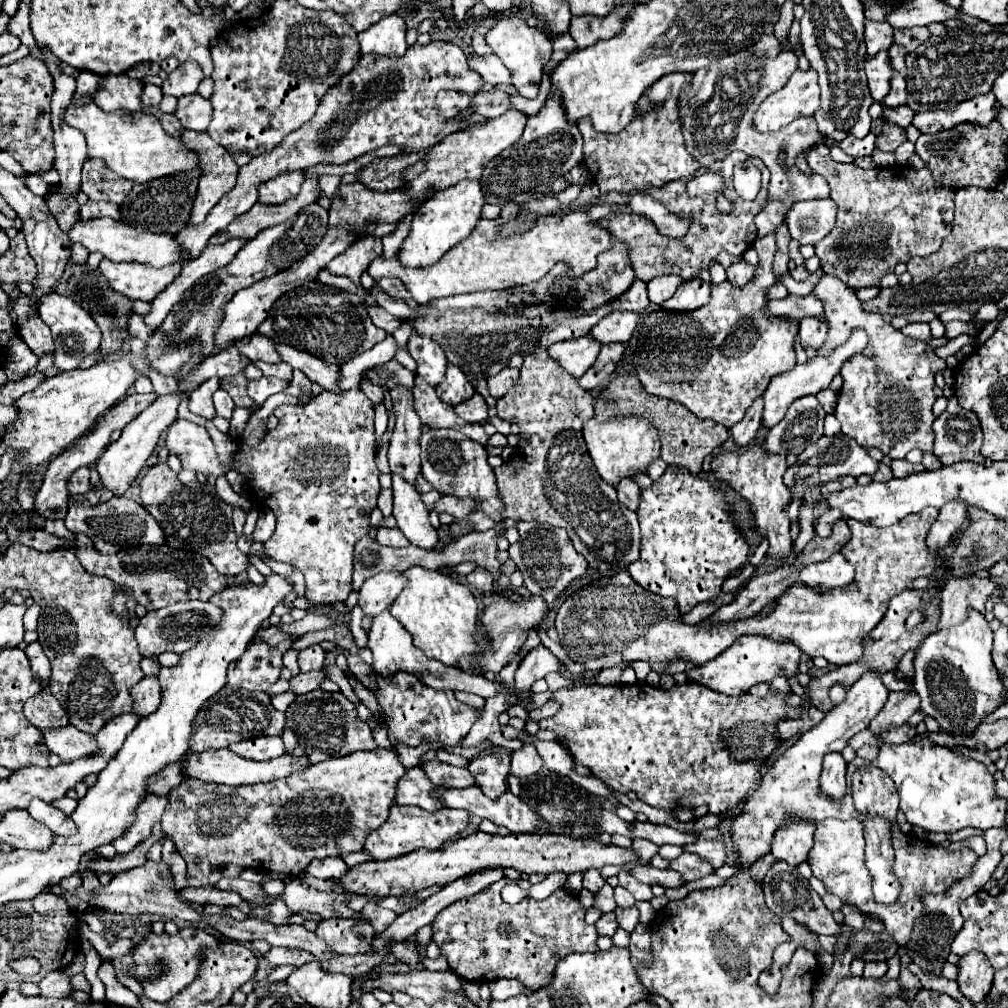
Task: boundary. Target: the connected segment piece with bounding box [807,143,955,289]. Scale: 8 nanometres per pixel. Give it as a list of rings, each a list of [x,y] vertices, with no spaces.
[[[823,143],[807,151],[807,165],[813,173],[825,177],[831,189],[831,199],[837,203],[835,227],[829,231],[827,237],[823,237],[815,245],[815,255],[821,259],[821,269],[827,275],[841,279],[851,289],[879,287],[881,277],[893,273],[897,263],[907,263],[913,257],[927,257],[935,253],[941,247],[941,243],[951,235],[955,193],[951,193],[951,189],[935,189],[935,185],[931,185],[929,169],[915,171],[907,165],[895,165],[865,171],[853,163],[833,161],[829,155],[829,147]]]

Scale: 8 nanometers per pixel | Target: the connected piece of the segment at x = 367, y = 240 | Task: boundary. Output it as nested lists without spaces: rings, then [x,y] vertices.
[[[365,235],[363,239],[355,241],[355,245],[351,245],[347,251],[343,251],[339,257],[335,257],[329,265],[327,271],[333,275],[345,275],[349,277],[353,283],[359,285],[361,275],[367,271],[369,263],[379,257],[383,251],[381,239],[379,237],[371,237]]]

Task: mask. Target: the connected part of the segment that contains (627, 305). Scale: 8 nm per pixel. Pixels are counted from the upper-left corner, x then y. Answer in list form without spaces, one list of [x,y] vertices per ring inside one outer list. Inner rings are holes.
[[[635,281],[631,289],[619,297],[619,301],[613,301],[611,305],[605,305],[603,309],[597,309],[591,315],[585,315],[581,309],[559,309],[559,311],[547,311],[541,317],[521,317],[521,315],[509,315],[509,313],[483,313],[481,309],[449,309],[445,313],[437,315],[427,315],[425,319],[413,321],[415,331],[419,335],[431,337],[437,341],[445,353],[447,359],[453,365],[459,365],[467,379],[473,383],[473,387],[485,395],[485,379],[499,373],[501,367],[521,367],[523,357],[527,353],[533,353],[535,349],[549,347],[557,341],[567,341],[585,335],[599,319],[603,319],[607,313],[613,309],[617,311],[645,311],[649,307],[649,297],[647,297],[647,283],[645,281]]]

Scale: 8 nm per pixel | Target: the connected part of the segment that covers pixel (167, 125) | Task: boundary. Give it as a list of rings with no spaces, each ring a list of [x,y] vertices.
[[[163,113],[163,115],[159,117],[159,121],[161,121],[161,127],[163,127],[167,133],[181,133],[181,131],[183,131],[183,125],[181,125],[181,121],[175,117],[175,113]]]

